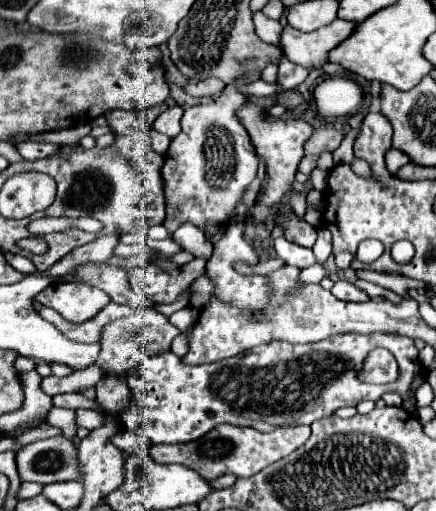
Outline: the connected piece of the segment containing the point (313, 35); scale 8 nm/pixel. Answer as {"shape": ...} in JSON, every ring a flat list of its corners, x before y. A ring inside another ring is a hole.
{"shape":[[334,19,330,25,310,33,284,25,280,35,280,49,292,63,298,63,302,67,324,65,328,61,328,53,338,43,342,43,354,31,354,27,356,23,342,19]]}

